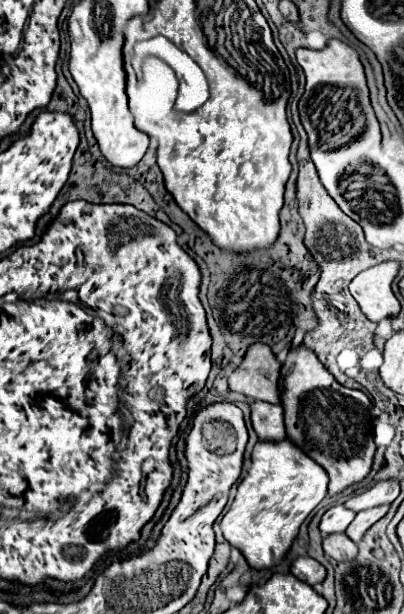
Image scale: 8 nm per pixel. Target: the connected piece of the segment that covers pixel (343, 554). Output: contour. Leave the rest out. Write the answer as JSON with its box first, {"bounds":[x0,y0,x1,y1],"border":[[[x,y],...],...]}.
{"bounds":[322,534,358,562],"border":[[[332,534],[322,540],[324,554],[336,562],[350,562],[356,558],[358,548],[346,534]]]}

